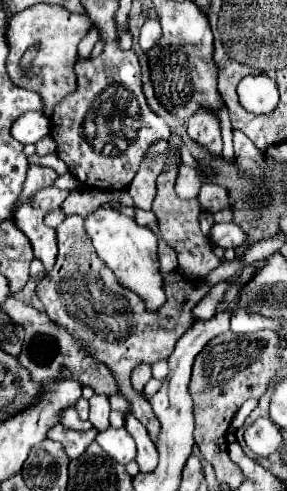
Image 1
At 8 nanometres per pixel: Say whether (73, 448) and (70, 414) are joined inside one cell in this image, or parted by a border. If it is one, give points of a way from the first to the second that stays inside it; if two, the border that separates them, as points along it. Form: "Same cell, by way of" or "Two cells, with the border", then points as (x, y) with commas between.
Two cells, with the border (60, 423), (61, 425), (63, 425), (63, 427), (74, 430), (89, 430), (92, 429), (92, 427)

